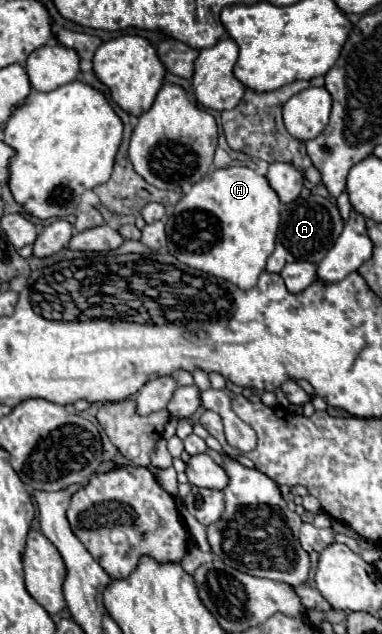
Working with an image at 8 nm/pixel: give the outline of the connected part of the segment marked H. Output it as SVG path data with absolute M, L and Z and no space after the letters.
M233 165L213 169L185 193L167 219L167 249L181 263L235 283L239 289L257 285L275 249L281 201L265 175Z

